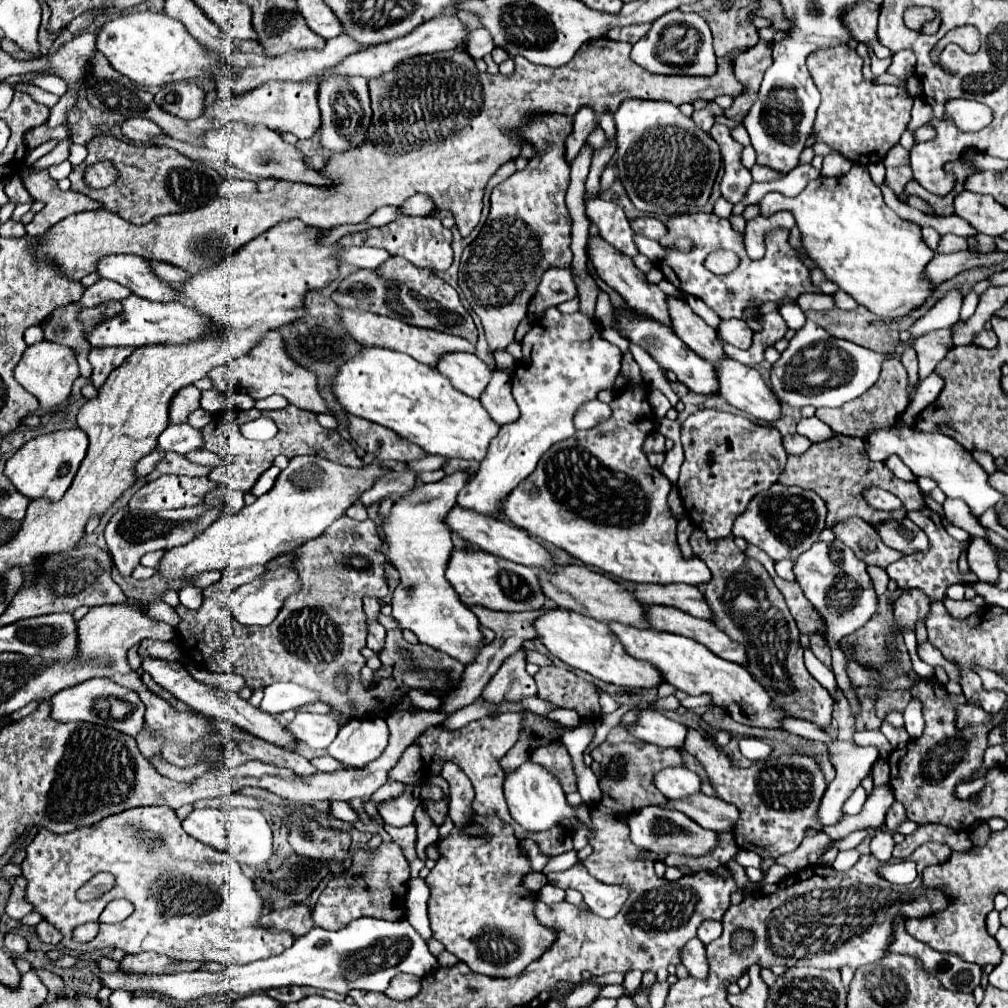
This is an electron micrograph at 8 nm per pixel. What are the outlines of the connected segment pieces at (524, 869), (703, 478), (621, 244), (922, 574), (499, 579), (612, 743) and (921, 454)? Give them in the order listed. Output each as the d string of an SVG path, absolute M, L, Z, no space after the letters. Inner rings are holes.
M476 816L474 826L464 830L454 828L448 834L448 838L438 842L438 846L442 858L430 870L430 878L426 878L426 884L430 888L428 916L430 916L434 938L442 942L446 950L452 952L459 961L466 962L472 970L492 978L510 978L510 970L524 968L524 964L516 964L516 962L538 960L556 940L556 932L552 928L538 924L538 920L532 914L536 894L522 886L522 876L530 872L530 866L526 856L516 848L518 840L514 836L514 830L500 818L492 818L490 822L490 818ZM482 830L490 834L488 840L478 838Z
M698 410L690 414L682 424L684 464L676 482L688 520L700 528L710 540L726 538L732 534L734 518L748 506L748 502L762 490L768 490L786 464L786 450L782 446L782 434L774 426L756 424L744 416L736 416L720 410Z
M594 196L594 198L584 198L584 212L588 222L598 226L600 236L608 240L614 248L632 258L640 254L634 242L636 234L634 230L630 230L630 222L620 206Z
M922 508L918 512L908 512L906 516L926 532L926 536L930 538L930 550L903 556L898 562L894 562L886 568L888 576L898 584L900 590L904 590L904 588L922 588L928 596L932 596L932 598L940 596L942 598L942 596L946 596L946 590L952 584L956 584L956 582L976 582L978 580L972 572L968 572L966 576L962 576L958 572L958 558L962 553L963 544L960 544L954 538L948 538L948 532L942 526L942 516L940 514L934 514L930 508Z
M478 548L452 550L446 568L446 580L466 606L480 604L502 612L524 612L546 606L546 596L538 584L538 570L518 566L516 562L506 562L504 558L494 558L494 554L486 554Z
M616 728L612 734L592 750L592 758L600 764L600 790L602 804L614 812L636 812L644 806L666 804L668 798L658 792L654 786L656 770L664 770L670 766L684 766L682 752L674 748L660 748L642 740L632 738L626 730Z
M898 422L892 428L872 432L866 442L866 452L870 460L878 460L878 462L884 462L888 456L898 454L916 476L932 478L938 484L938 488L946 494L946 498L964 500L970 506L970 512L974 518L980 518L988 508L994 508L1000 500L1006 500L998 490L990 486L986 470L972 458L972 454L964 450L956 440L940 432L922 434Z

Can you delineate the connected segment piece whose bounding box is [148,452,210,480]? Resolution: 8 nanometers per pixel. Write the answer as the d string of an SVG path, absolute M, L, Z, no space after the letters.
M166 452L166 458L154 468L154 472L148 476L148 480L158 478L160 474L186 474L186 476L208 476L210 466L200 466L190 462L186 456L182 454L174 454L174 452Z

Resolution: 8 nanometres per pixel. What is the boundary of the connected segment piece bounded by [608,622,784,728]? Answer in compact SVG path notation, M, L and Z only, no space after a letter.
M608 622L608 628L620 638L620 644L624 646L624 650L630 656L634 656L638 660L646 660L652 666L656 666L656 670L660 670L662 678L668 684L676 686L678 690L684 690L690 696L708 692L712 696L712 704L722 706L738 722L744 722L750 726L760 726L760 728L780 728L778 722L780 722L780 718L784 718L782 710L770 708L772 698L768 696L766 690L762 690L762 686L758 686L758 682L742 666L718 658L716 654L706 650L706 646L702 646L686 636L658 632L652 628L634 628L634 626L626 626L620 622Z

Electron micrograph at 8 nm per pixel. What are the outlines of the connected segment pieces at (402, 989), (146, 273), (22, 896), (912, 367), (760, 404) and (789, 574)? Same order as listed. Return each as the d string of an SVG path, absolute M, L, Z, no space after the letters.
M396 974L390 980L390 986L386 988L386 994L390 998L398 998L398 1000L412 998L412 996L418 994L420 982L422 982L422 978L414 978L412 974Z
M126 254L102 256L102 260L96 262L96 274L100 274L100 278L108 278L130 288L140 298L148 298L154 302L170 302L180 298L174 286L164 284L150 272L142 256Z
M22 876L14 878L12 884L12 892L6 904L6 914L14 920L22 920L26 914L30 914L34 910L34 906L30 906L30 902L26 902L26 880Z
M908 348L904 354L902 354L902 358L900 358L900 362L904 364L904 368L906 368L906 372L908 372L908 405L912 401L910 396L912 392L912 388L914 384L918 381L918 358L916 358L916 350L914 348Z
M728 356L712 362L712 366L718 380L718 392L726 402L762 422L774 422L780 418L780 402L760 378L758 370L742 366Z
M782 560L782 562L776 562L776 574L784 580L794 580L794 572L792 572L792 566L794 562L792 560Z

